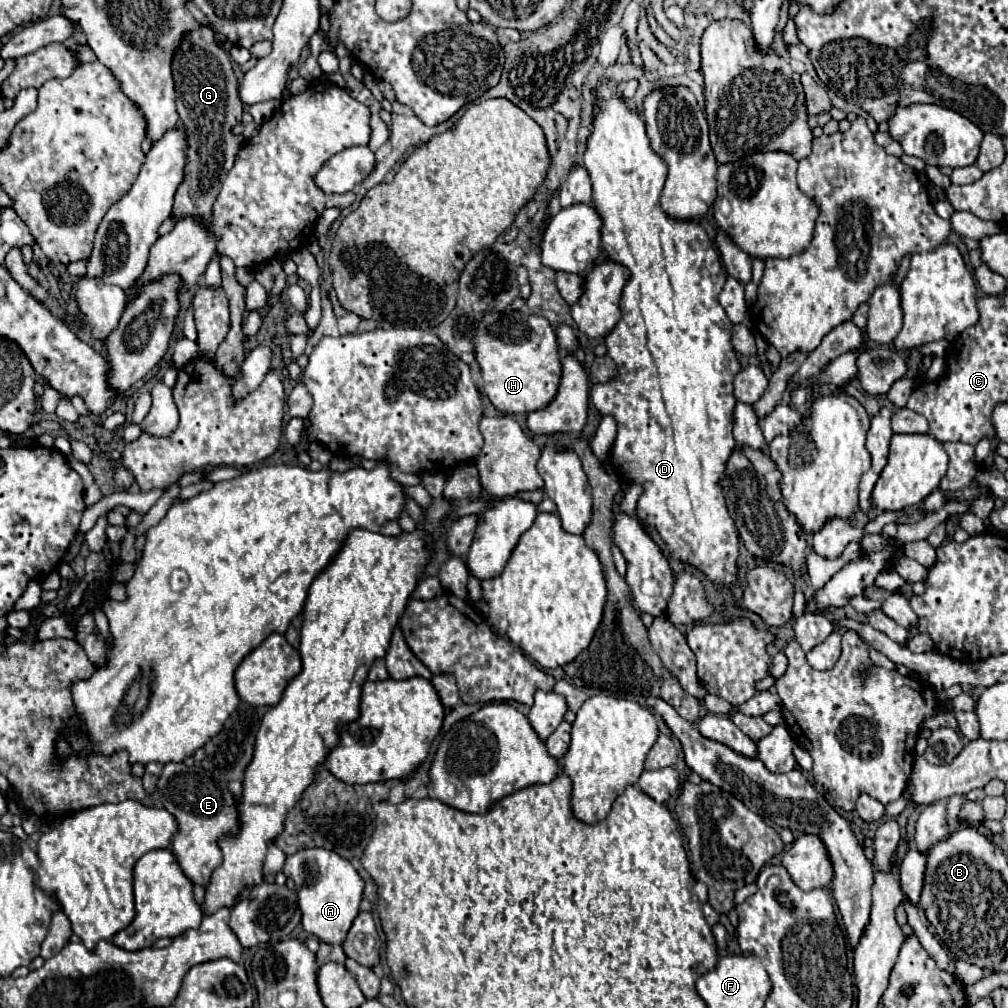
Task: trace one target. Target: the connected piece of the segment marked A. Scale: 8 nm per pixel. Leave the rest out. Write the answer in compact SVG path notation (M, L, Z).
M302 849L286 859L282 869L294 883L298 905L302 911L302 927L306 933L316 935L320 941L330 945L344 943L344 935L358 915L364 881L356 869L334 851L326 849Z

